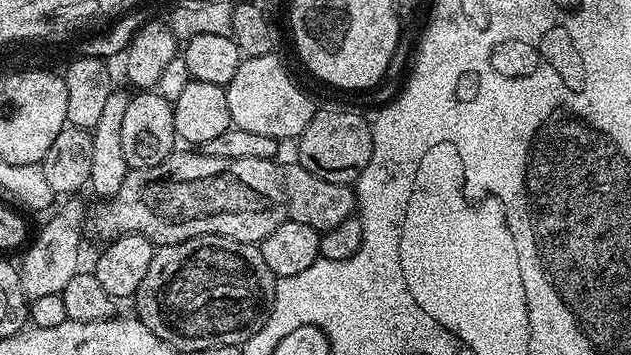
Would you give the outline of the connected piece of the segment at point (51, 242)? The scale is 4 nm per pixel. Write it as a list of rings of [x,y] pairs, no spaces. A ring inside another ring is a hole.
[[[78,196],[67,197],[63,201],[66,203],[62,207],[59,205],[49,215],[51,218],[43,224],[42,231],[35,238],[33,235],[32,241],[21,251],[18,275],[27,299],[61,294],[68,280],[80,273],[78,253],[82,250],[82,221],[86,218],[86,210],[80,199]]]

